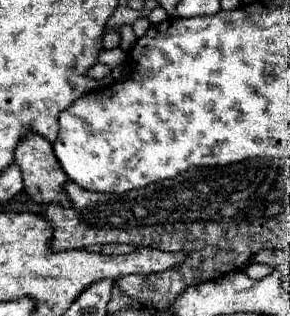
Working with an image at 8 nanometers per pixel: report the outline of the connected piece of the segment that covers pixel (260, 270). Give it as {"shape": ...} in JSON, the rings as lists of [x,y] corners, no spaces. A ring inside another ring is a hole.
{"shape":[[[256,263],[256,265],[250,265],[244,273],[246,273],[248,277],[252,277],[252,279],[262,279],[262,277],[266,277],[270,271],[272,271],[272,267],[262,265],[262,263]]]}

